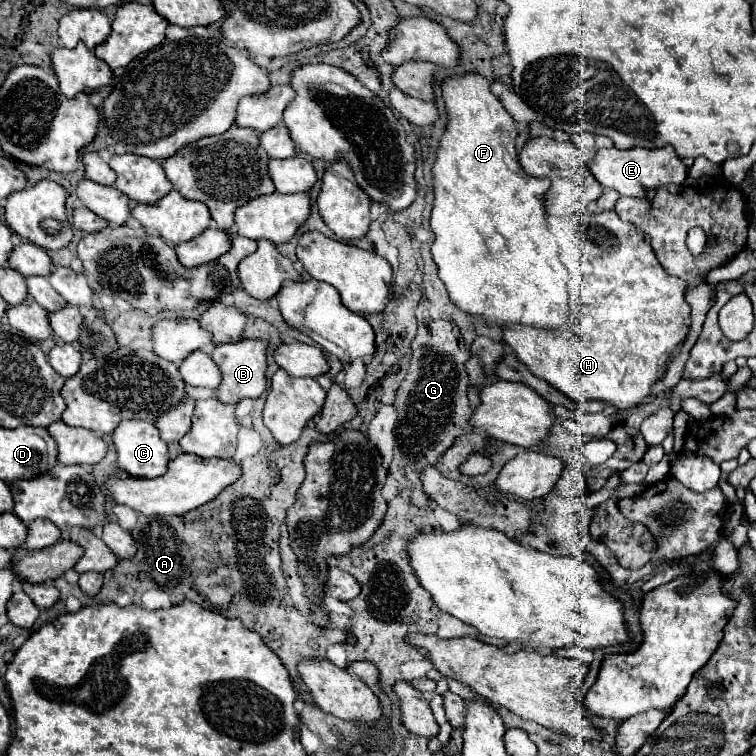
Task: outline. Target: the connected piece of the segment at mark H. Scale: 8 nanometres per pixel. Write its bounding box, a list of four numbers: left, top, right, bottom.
[502,210,690,414]

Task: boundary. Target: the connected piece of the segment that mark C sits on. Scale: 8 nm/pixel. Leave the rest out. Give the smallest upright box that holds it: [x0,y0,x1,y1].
[112,420,168,478]

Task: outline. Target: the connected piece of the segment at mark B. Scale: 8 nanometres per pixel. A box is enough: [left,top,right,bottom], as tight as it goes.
[212,340,266,404]

